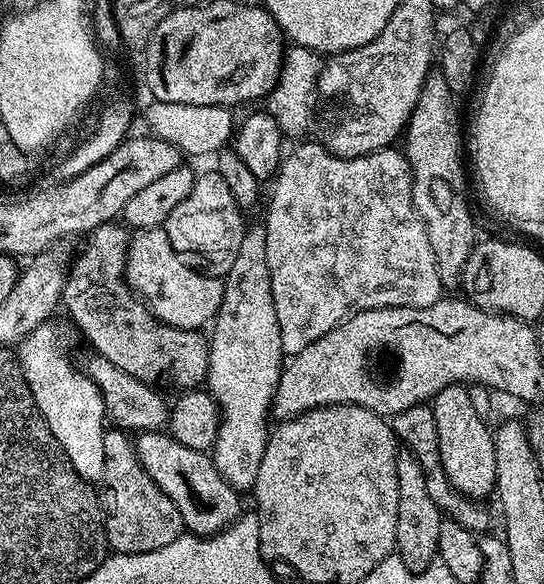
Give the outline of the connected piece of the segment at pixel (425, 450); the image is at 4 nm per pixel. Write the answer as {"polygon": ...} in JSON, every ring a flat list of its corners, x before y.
{"polygon":[[416,403,411,409,403,409,391,417,394,435,417,458,419,465,423,465,423,477,427,481,427,493,431,493,431,501,440,509,442,516,453,519,474,533,485,533,490,530,489,511,478,500,470,499,468,495,461,495,451,485,447,473,439,457,439,437,433,420,433,408,429,403]]}

